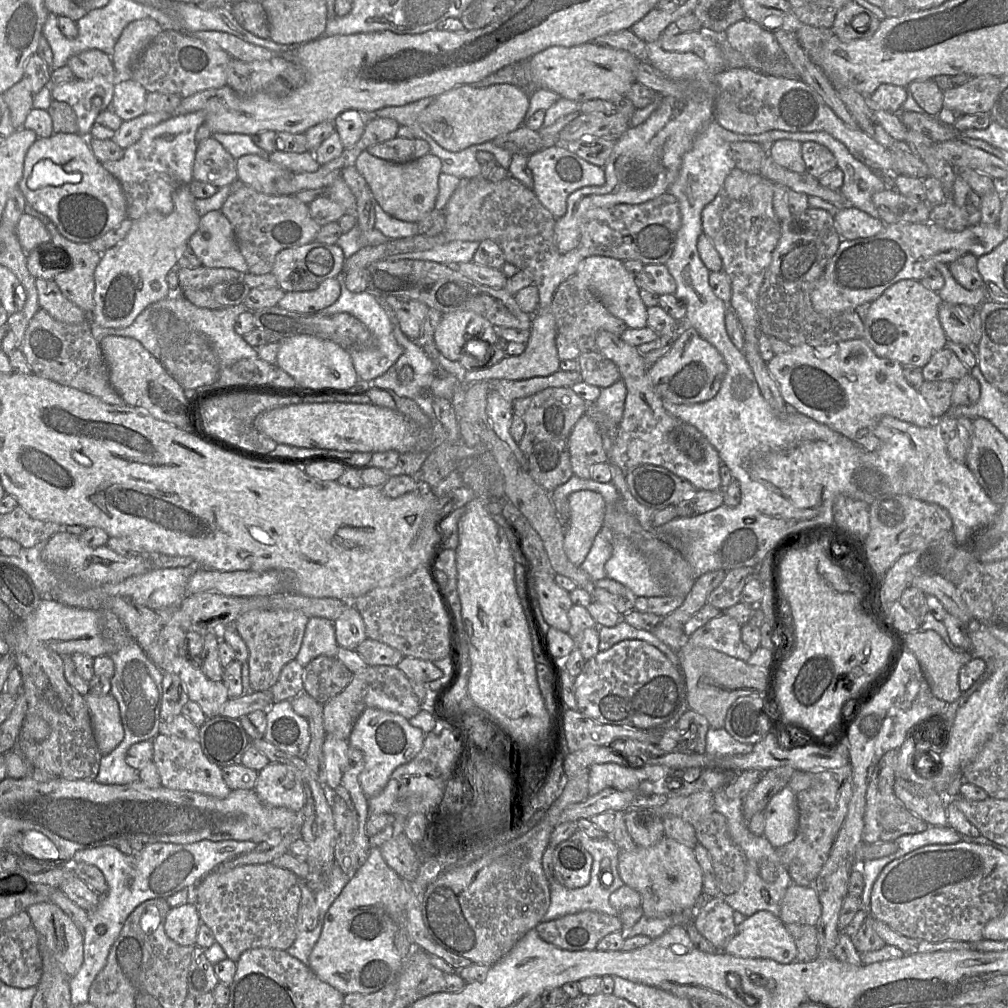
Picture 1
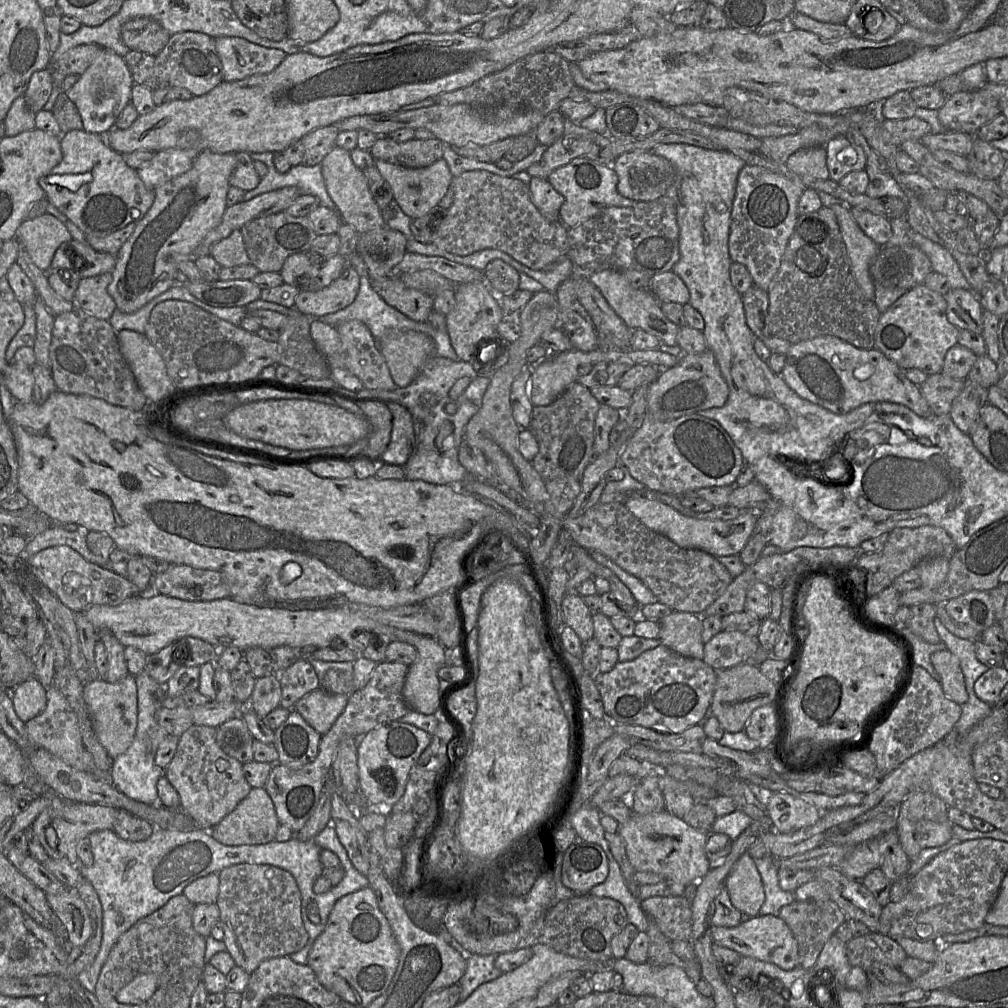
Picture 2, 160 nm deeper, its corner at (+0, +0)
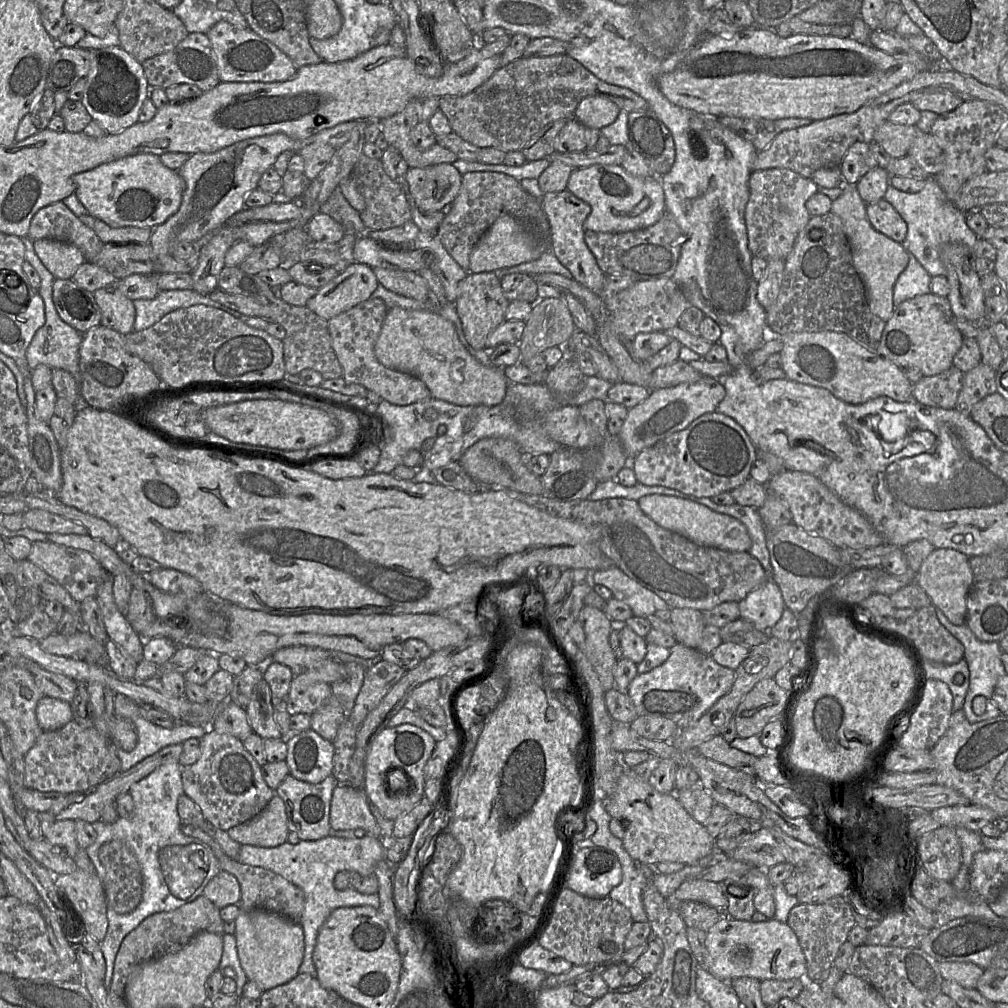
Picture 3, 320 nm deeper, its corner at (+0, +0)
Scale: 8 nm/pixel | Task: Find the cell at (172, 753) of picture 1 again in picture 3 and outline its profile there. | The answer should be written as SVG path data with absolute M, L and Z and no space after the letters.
M208 727L200 739L201 755L192 765L182 767L184 793L200 808L215 828L229 830L259 814L276 794L265 782L261 765L245 749L242 740Z

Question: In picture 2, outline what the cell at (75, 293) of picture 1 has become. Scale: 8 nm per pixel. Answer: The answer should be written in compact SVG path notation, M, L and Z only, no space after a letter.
M111 273L81 279L73 298L76 308L98 319L109 321L117 308L107 291L111 280Z

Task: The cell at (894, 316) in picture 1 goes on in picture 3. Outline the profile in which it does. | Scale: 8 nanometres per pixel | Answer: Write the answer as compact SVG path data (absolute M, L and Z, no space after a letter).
M928 293L907 299L895 308L891 318L885 322L876 352L901 369L917 368L922 372L923 376L941 374L953 366L953 358L962 346L964 337L957 328L955 319L947 297Z

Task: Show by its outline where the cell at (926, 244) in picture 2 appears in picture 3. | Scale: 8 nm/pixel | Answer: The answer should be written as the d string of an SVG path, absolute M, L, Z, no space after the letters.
M928 176L924 188L916 193L901 191L889 184L883 199L897 210L907 224L907 235L902 242L904 248L919 261L931 277L946 276L946 268L939 256L943 244L963 243L971 250L975 246L978 236L968 227L965 213L947 199L933 176Z

